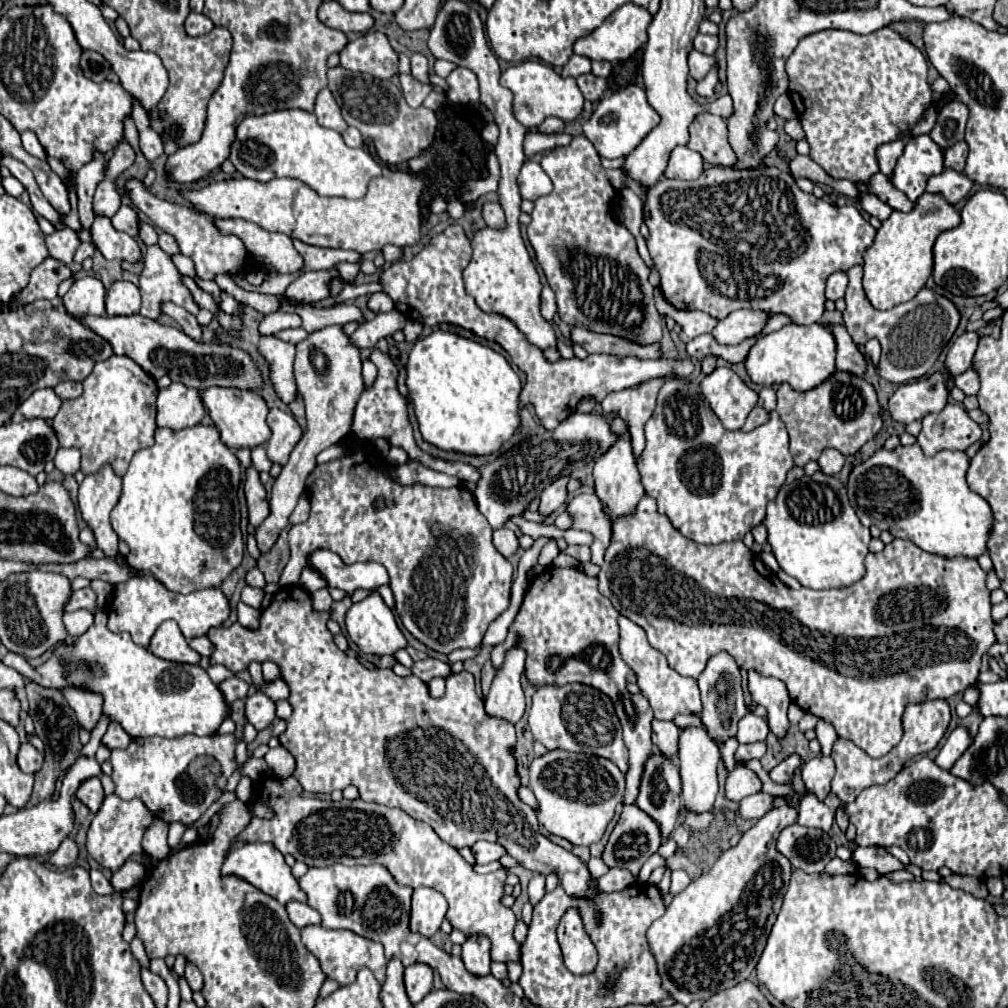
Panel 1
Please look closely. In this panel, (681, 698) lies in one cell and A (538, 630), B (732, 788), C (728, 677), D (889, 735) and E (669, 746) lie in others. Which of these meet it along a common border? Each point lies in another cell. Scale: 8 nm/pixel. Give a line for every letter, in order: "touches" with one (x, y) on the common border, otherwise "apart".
A: touches (619, 647)
B: apart
C: touches (700, 696)
D: touches (649, 642)
E: touches (662, 719)

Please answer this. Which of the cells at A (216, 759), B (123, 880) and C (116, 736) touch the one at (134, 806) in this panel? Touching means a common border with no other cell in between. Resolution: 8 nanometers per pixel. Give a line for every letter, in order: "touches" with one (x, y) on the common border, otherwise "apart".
A: touches (137, 798)
B: touches (122, 864)
C: apart

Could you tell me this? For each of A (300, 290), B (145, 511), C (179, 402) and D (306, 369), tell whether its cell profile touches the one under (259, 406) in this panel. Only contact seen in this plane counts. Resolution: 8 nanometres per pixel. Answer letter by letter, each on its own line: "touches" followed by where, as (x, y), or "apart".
A: apart
B: touches (222, 440)
C: touches (202, 403)
D: apart

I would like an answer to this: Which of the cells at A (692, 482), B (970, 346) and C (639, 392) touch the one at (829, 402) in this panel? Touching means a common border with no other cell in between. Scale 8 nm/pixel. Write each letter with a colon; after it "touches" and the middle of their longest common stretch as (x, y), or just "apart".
A: touches (787, 434)
B: apart
C: apart

